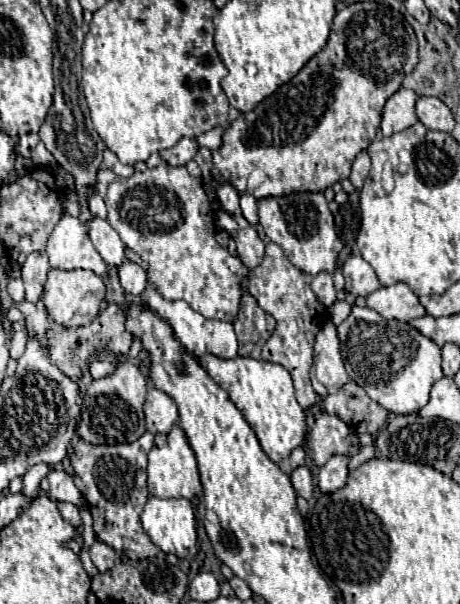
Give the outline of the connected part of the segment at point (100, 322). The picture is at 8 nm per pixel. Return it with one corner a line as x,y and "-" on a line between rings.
109,303
99,317
83,327
77,329
69,329
69,327
61,327
61,329
49,329
47,331
47,349
49,349
49,357
51,361
71,379
83,377
83,371
89,367
89,357
97,355
99,351
109,351
113,355
127,355
129,347
133,343
133,337
125,331
125,313
119,305

